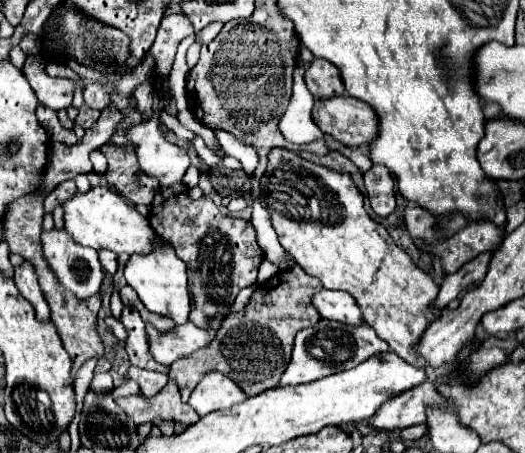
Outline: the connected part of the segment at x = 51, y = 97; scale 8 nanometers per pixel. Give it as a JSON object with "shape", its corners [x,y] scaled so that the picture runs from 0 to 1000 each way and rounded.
{"shape":[[[55,121],[44,148],[44,161],[51,166],[55,188],[63,192],[70,219],[78,232],[97,236],[105,245],[112,241],[128,241],[135,232],[139,219],[139,201],[147,188],[162,192],[158,174],[139,179],[139,174],[124,174],[124,170],[93,170],[86,161],[86,143],[78,139],[74,121]]]}

